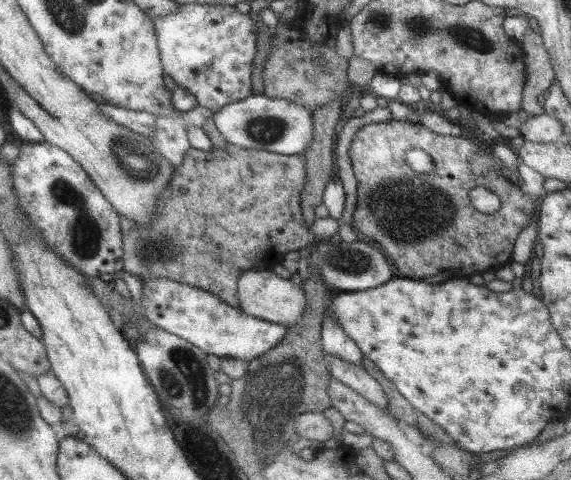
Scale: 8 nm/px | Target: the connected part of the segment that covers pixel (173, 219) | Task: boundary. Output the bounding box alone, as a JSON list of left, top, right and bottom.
[120,145,316,309]

